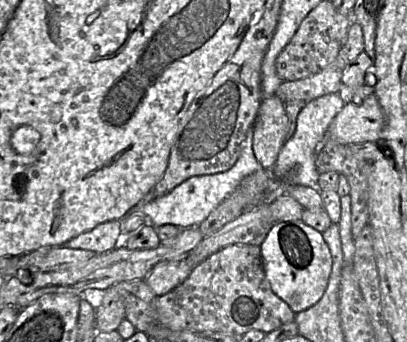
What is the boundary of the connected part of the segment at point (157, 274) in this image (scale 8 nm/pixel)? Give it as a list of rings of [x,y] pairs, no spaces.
[[[185,259],[162,261],[152,268],[144,280],[157,296],[162,296],[180,285],[194,267]]]

